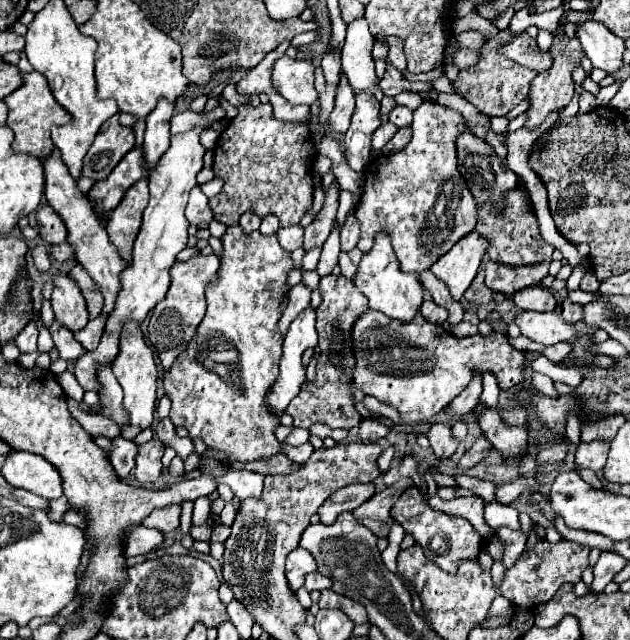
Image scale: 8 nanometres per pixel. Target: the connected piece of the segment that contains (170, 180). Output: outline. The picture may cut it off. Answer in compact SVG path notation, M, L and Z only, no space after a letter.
M195 128L185 134L171 136L171 146L169 150L161 156L159 164L155 170L149 174L149 190L151 190L151 200L143 212L143 224L135 240L133 248L133 262L121 272L121 290L117 294L117 302L113 312L107 318L103 336L99 346L93 352L87 352L75 362L75 378L83 386L83 390L103 390L97 378L97 370L101 366L113 364L115 356L119 354L119 340L123 326L127 322L137 322L141 324L149 310L155 308L159 300L167 294L169 282L171 282L171 266L177 262L177 254L187 248L187 228L189 222L185 218L185 206L187 206L187 196L193 186L197 186L197 172L203 168L203 154L205 148L199 144L199 134L203 128Z

